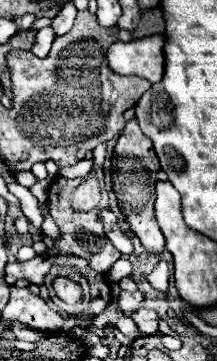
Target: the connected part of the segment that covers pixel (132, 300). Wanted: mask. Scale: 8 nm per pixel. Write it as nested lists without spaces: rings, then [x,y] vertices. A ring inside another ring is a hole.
[[[122,291],[120,295],[118,295],[118,299],[114,299],[114,301],[110,301],[110,307],[116,307],[116,309],[120,309],[120,311],[124,311],[124,313],[132,313],[136,307],[138,307],[138,303],[142,301],[142,293],[126,293],[126,291]]]

